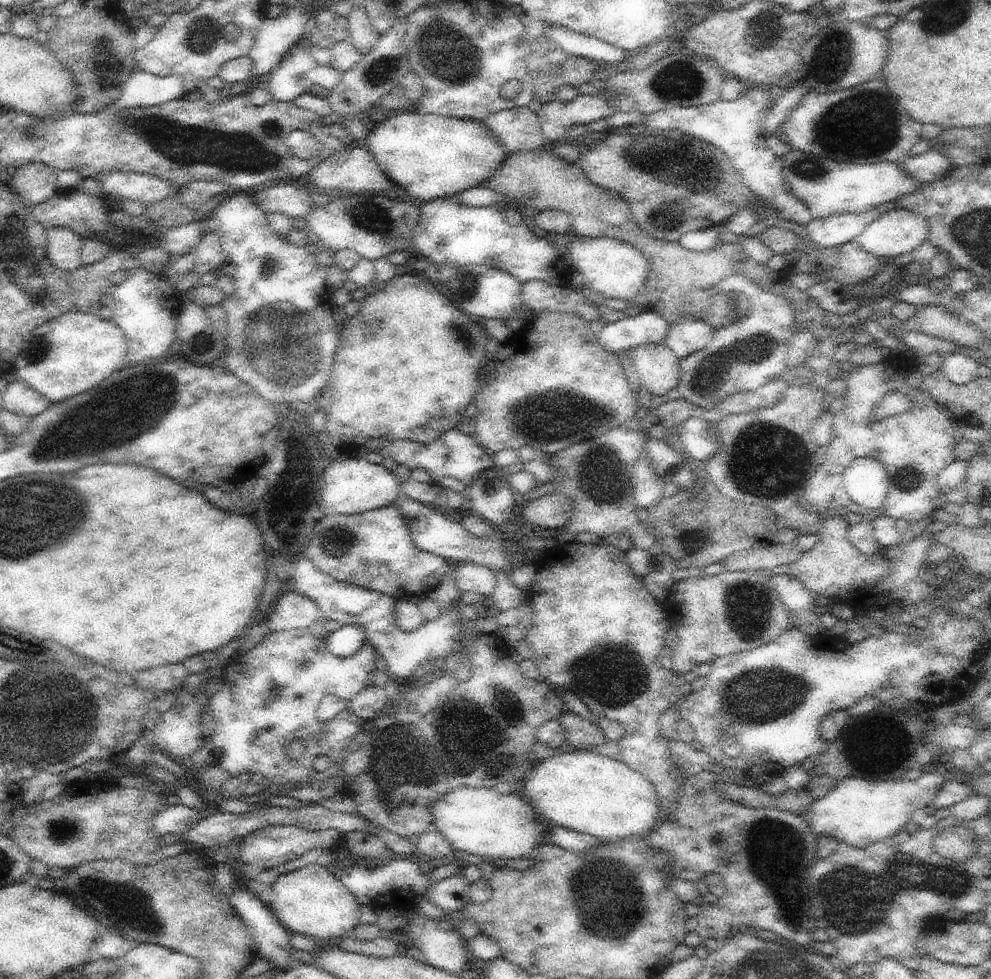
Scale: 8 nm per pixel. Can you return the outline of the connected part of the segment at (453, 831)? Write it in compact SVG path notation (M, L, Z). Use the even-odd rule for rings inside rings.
M460 786L448 792L444 798L432 804L432 825L455 850L462 850L467 854L478 854L489 861L496 858L530 858L530 852L542 842L546 828L538 822L538 812L532 804L518 792L501 794L488 787L465 787Z

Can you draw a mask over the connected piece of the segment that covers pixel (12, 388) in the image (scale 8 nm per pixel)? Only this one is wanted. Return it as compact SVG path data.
M23 380L8 383L8 388L3 392L3 408L14 414L34 418L46 412L50 406L52 402L46 399L46 396L42 396Z

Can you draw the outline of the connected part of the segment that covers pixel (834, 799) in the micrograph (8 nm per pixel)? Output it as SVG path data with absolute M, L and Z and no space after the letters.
M928 769L928 772L922 772L922 775L911 780L889 780L872 781L865 778L850 777L841 780L826 796L812 802L810 810L804 814L806 822L810 824L812 832L816 836L828 836L836 838L838 842L847 842L854 848L864 848L871 844L891 839L894 834L902 831L913 818L913 813L919 809L926 809L936 798L942 784L944 776Z

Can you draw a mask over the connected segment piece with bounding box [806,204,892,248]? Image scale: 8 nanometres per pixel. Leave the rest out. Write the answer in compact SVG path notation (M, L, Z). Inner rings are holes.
M886 204L884 212L874 209L864 214L842 213L833 214L828 218L813 218L806 225L806 228L818 246L838 247L854 241L874 220L880 218L880 214L883 215L892 210L890 206L892 204Z

